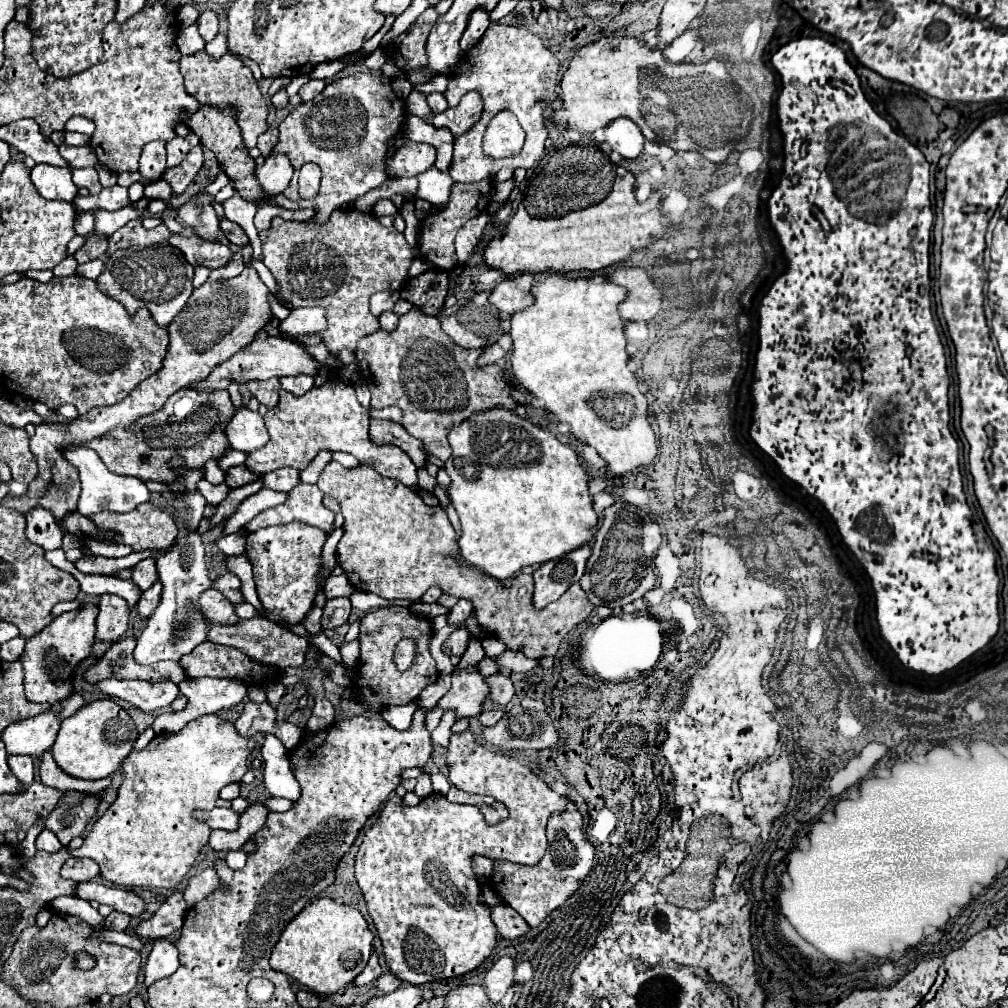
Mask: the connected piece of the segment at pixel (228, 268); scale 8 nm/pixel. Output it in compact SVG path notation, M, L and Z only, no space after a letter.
M232 252L232 260L230 260L226 266L212 270L212 272L210 272L210 280L234 278L234 276L238 276L242 270L244 270L244 258L242 258L242 252Z

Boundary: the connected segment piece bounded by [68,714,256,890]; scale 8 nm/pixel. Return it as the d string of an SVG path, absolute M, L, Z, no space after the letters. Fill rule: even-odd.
M218 714L202 716L192 724L186 724L180 732L156 734L154 740L144 750L132 750L122 766L122 786L118 790L116 802L106 810L106 814L94 822L92 830L86 834L80 848L68 848L76 858L92 858L100 866L104 880L116 886L140 886L140 888L172 888L182 882L190 866L196 862L202 848L208 844L210 828L194 818L196 810L212 810L216 806L218 794L224 786L240 782L248 772L250 754L256 748L254 738L244 738L238 734L232 722Z

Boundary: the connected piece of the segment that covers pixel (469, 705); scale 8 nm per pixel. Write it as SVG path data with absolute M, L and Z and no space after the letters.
M478 666L456 668L452 672L452 688L440 700L444 710L456 710L456 718L472 718L484 710L490 688Z

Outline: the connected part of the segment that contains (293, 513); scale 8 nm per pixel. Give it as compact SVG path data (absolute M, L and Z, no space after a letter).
M300 484L300 486L292 488L292 492L288 494L288 500L284 504L266 508L258 516L254 516L246 524L244 532L250 534L258 528L266 528L266 526L274 526L274 524L288 524L292 520L302 520L302 522L318 526L330 534L334 530L334 512L322 504L322 498L324 498L324 494L320 492L318 486Z

